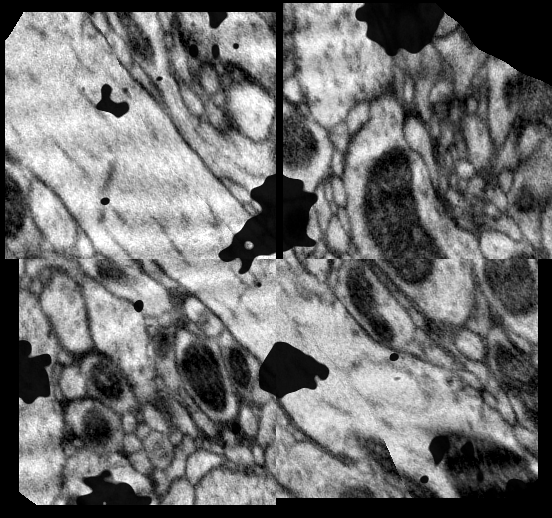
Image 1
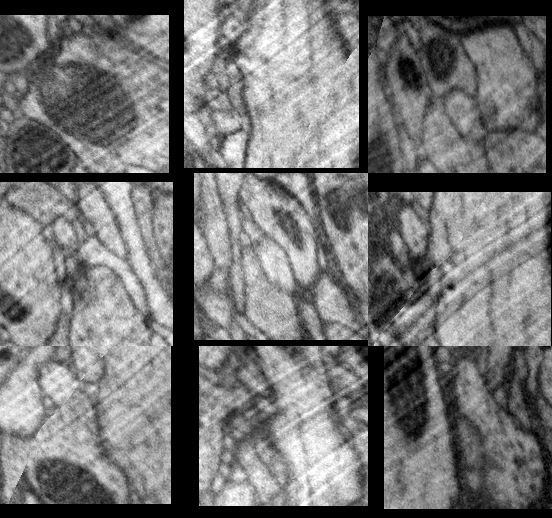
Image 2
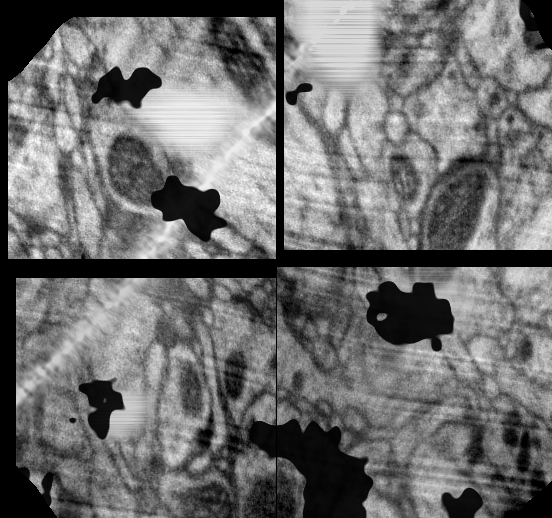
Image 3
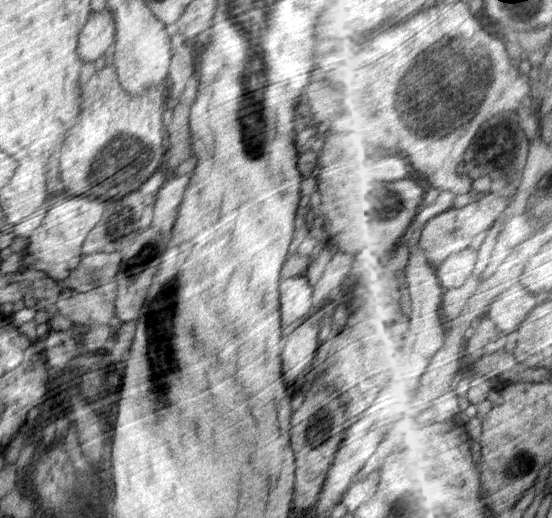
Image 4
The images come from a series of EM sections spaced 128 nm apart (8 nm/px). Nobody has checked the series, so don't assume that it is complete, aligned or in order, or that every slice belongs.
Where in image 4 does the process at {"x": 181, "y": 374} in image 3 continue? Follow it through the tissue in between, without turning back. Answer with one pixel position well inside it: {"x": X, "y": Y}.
{"x": 451, "y": 231}

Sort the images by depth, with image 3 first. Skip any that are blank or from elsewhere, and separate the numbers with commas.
3, 2, 4, 1

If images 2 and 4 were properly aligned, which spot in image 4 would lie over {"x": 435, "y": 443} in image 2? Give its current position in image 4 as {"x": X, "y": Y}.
{"x": 138, "y": 460}

